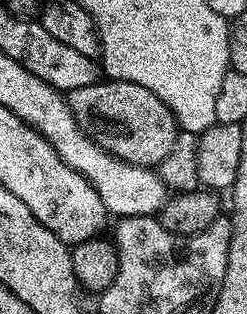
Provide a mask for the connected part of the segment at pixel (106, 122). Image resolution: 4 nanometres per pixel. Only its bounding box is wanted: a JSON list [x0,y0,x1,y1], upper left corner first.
[68,78,180,168]

